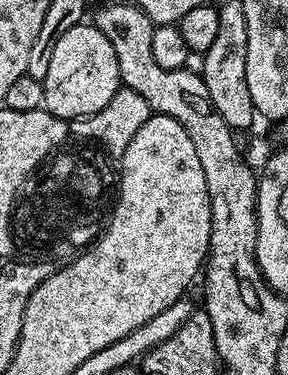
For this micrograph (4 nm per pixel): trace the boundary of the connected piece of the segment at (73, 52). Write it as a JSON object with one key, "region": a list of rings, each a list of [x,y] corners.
{"region":[[[81,22],[73,26],[73,30],[65,30],[65,34],[57,38],[57,46],[53,46],[49,70],[42,82],[45,90],[43,108],[46,111],[68,122],[97,114],[97,110],[108,104],[109,98],[113,98],[121,87],[117,54],[113,54],[109,38],[105,38],[105,34],[101,34],[101,30],[91,22]]]}

